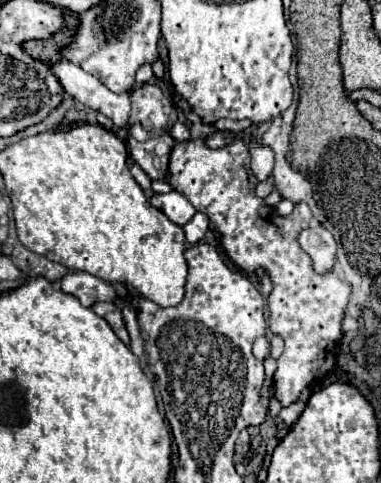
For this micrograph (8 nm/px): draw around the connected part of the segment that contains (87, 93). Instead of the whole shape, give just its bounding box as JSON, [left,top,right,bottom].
[53,59,131,129]

